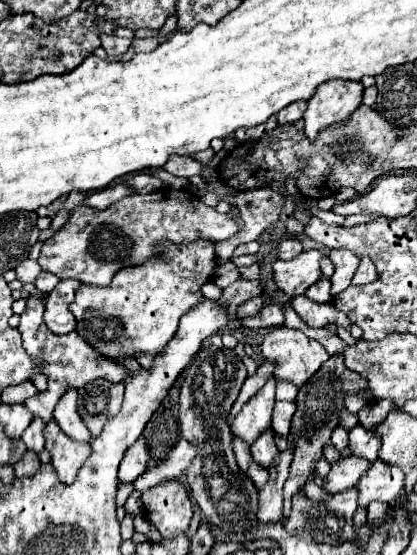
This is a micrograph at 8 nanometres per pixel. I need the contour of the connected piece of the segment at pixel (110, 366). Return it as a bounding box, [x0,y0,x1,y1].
[20,296,126,422]

